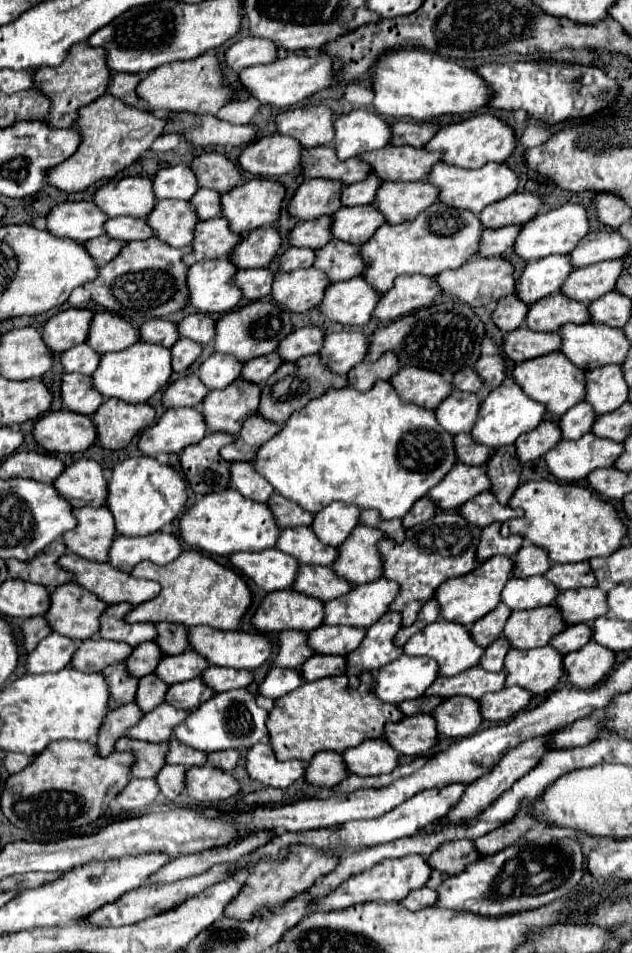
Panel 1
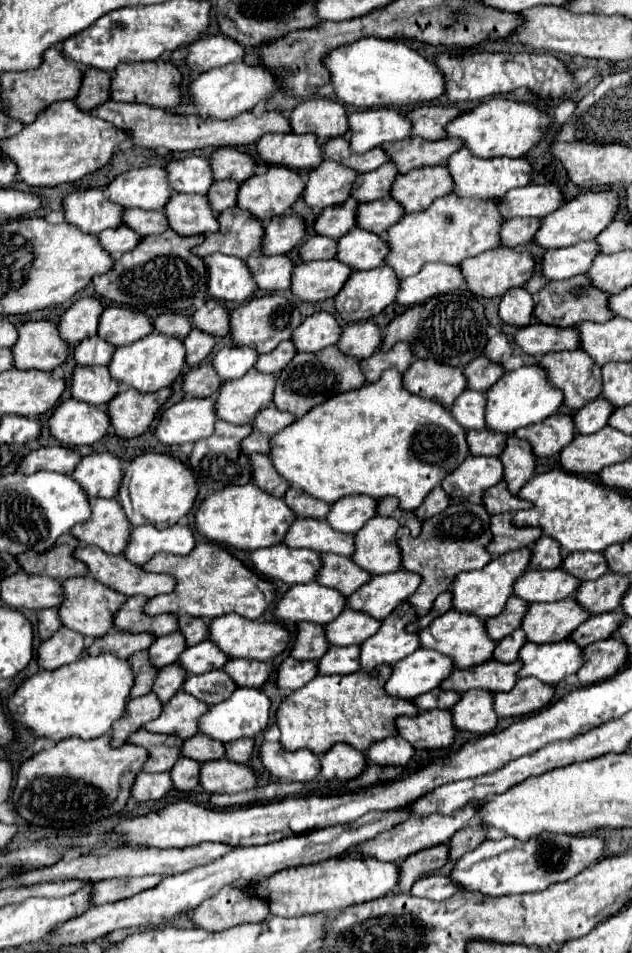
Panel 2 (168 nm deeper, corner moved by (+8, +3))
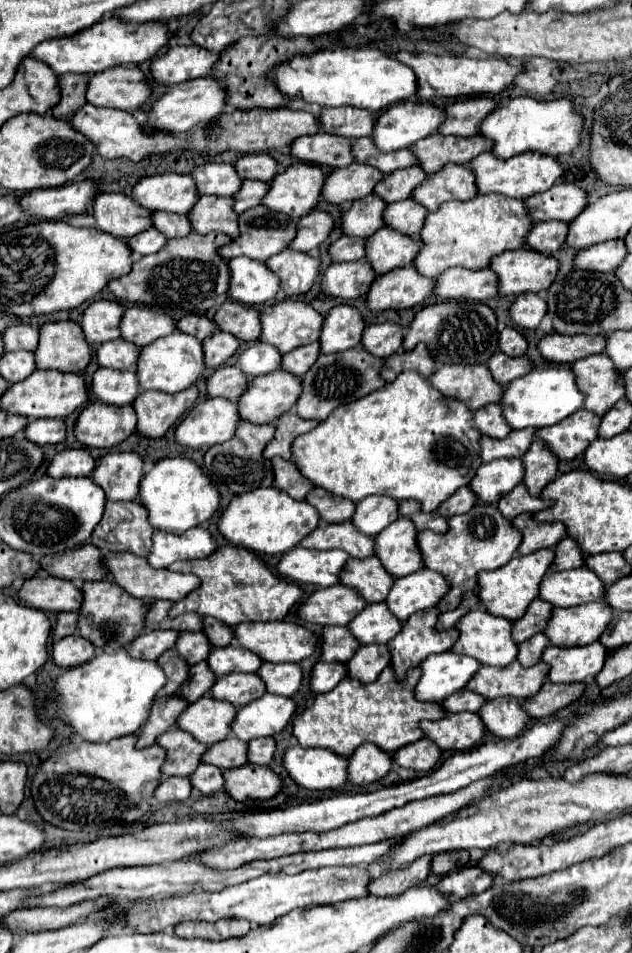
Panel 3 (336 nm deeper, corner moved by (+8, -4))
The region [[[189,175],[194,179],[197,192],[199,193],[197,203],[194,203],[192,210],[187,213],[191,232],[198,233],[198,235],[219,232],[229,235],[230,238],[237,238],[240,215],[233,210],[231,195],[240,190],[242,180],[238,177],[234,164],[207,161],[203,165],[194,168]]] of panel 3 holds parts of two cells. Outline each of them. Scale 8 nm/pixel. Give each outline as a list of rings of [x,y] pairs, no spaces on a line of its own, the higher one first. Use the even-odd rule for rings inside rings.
[[[205,162],[189,174],[194,179],[199,196],[231,197],[240,190],[242,180],[236,168],[228,163]]]
[[[198,196],[192,210],[187,213],[190,221],[191,232],[198,235],[219,232],[237,238],[239,234],[239,214],[233,210],[231,197]]]

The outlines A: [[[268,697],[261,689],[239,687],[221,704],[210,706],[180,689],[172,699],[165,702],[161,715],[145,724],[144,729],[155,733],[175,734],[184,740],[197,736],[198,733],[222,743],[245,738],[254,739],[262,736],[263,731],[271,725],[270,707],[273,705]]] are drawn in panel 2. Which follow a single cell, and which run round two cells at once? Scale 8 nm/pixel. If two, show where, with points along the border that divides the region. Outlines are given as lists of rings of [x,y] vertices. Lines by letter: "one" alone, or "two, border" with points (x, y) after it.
A: two, border (210, 706), (208, 711), (198, 721), (199, 732)

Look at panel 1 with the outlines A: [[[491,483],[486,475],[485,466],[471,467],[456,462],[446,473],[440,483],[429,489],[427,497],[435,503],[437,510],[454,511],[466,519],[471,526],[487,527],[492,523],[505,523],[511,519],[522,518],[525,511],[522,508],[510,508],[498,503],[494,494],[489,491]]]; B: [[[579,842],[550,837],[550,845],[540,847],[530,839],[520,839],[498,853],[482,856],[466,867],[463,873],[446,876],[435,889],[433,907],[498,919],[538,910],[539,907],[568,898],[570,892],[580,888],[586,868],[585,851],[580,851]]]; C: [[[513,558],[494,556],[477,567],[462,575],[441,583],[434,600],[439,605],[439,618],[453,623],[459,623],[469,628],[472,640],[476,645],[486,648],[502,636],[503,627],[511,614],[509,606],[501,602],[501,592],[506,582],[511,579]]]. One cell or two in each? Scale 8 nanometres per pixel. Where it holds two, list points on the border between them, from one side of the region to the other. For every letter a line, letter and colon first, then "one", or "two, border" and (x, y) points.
A: two, border (488, 491), (485, 490), (476, 494), (464, 502), (458, 510)
B: one
C: two, border (500, 601), (495, 607), (477, 618), (468, 627)

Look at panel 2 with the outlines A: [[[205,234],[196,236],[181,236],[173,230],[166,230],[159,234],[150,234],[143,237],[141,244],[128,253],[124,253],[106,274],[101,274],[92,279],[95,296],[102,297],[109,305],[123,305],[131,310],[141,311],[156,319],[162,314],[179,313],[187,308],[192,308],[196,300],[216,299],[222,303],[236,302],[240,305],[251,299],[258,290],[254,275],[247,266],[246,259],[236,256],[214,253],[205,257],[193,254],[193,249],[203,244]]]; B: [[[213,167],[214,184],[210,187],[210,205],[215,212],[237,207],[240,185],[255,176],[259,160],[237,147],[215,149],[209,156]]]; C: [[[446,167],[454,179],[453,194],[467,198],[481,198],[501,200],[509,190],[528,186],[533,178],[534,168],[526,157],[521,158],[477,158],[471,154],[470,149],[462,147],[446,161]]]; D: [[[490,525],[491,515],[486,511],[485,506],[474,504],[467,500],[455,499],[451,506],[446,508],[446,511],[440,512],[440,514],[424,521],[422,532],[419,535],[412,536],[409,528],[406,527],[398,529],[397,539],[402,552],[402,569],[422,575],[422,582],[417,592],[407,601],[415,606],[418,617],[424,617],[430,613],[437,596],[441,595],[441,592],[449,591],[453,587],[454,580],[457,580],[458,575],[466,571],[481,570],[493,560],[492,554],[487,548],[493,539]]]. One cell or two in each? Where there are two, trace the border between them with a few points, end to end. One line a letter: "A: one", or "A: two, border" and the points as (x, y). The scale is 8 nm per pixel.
A: two, border (203, 257), (202, 259), (207, 269), (207, 296)
B: two, border (215, 181), (228, 178), (236, 179), (241, 184)
C: one
D: one

